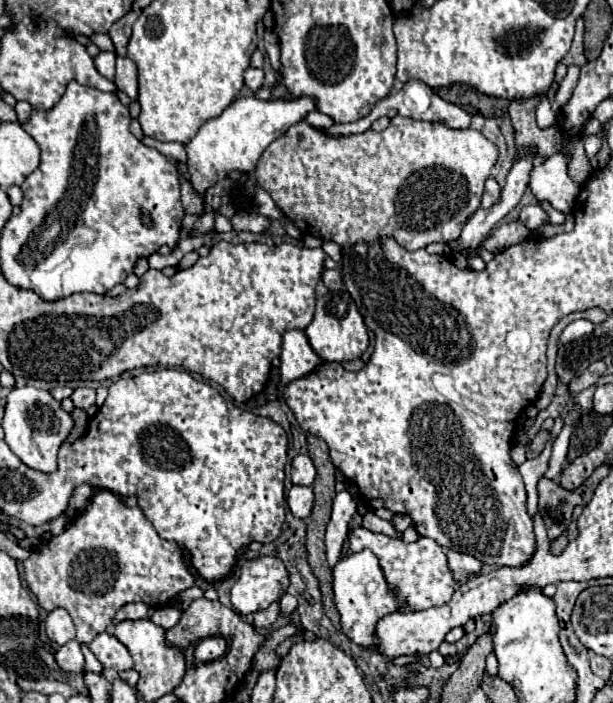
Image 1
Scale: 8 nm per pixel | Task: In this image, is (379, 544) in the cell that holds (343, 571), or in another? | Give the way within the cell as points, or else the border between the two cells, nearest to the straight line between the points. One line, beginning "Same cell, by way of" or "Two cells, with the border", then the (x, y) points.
Two cells, with the border (350, 553), (360, 553), (365, 549), (372, 551), (378, 559), (380, 568), (383, 570), (391, 591), (395, 594), (395, 597), (399, 598)

